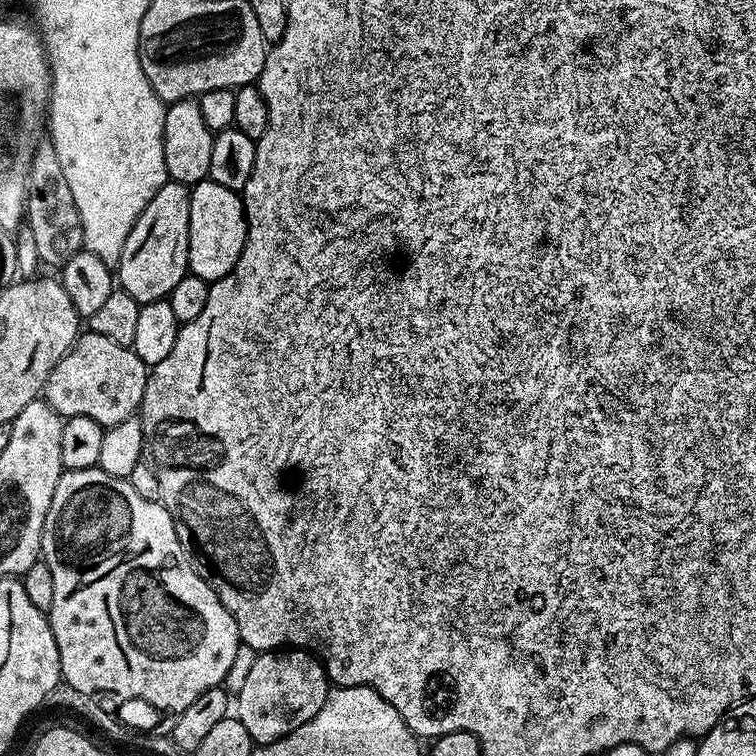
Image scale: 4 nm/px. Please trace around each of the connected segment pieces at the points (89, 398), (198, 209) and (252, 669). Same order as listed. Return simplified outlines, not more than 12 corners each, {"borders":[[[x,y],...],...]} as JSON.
{"borders":[[[88,330],[42,396],[110,429],[137,415],[149,365]],[[191,185],[188,270],[211,282],[246,246],[241,193]],[[241,644],[223,687],[259,746],[328,700],[305,649]]]}

